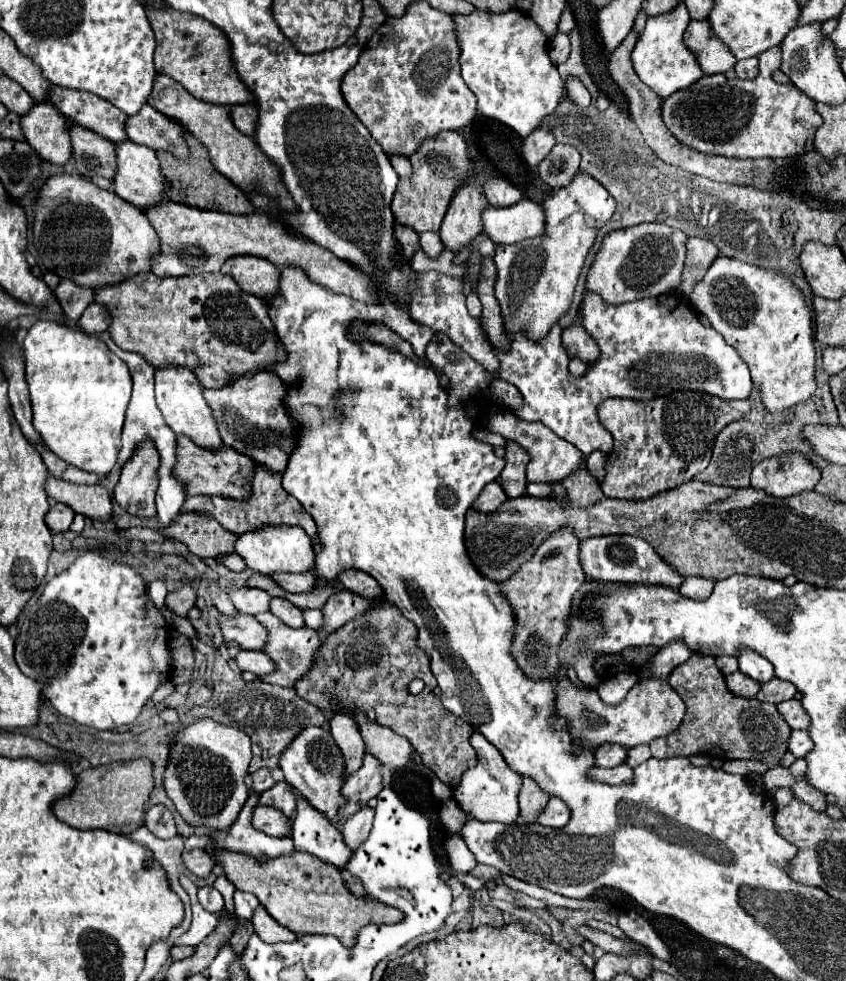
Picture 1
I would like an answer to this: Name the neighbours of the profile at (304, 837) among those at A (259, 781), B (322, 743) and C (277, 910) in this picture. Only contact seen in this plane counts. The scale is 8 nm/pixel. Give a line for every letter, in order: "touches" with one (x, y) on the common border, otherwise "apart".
A: apart
B: touches (316, 809)
C: touches (318, 858)

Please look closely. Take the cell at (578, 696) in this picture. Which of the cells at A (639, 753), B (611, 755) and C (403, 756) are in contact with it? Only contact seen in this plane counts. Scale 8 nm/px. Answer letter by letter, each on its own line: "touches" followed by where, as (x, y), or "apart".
A: touches (638, 744)
B: touches (613, 743)
C: apart

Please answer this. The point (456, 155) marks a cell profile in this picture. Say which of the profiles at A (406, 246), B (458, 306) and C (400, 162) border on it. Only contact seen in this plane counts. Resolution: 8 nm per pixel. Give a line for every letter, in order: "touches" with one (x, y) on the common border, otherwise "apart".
A: touches (407, 225)
B: apart
C: touches (412, 169)

